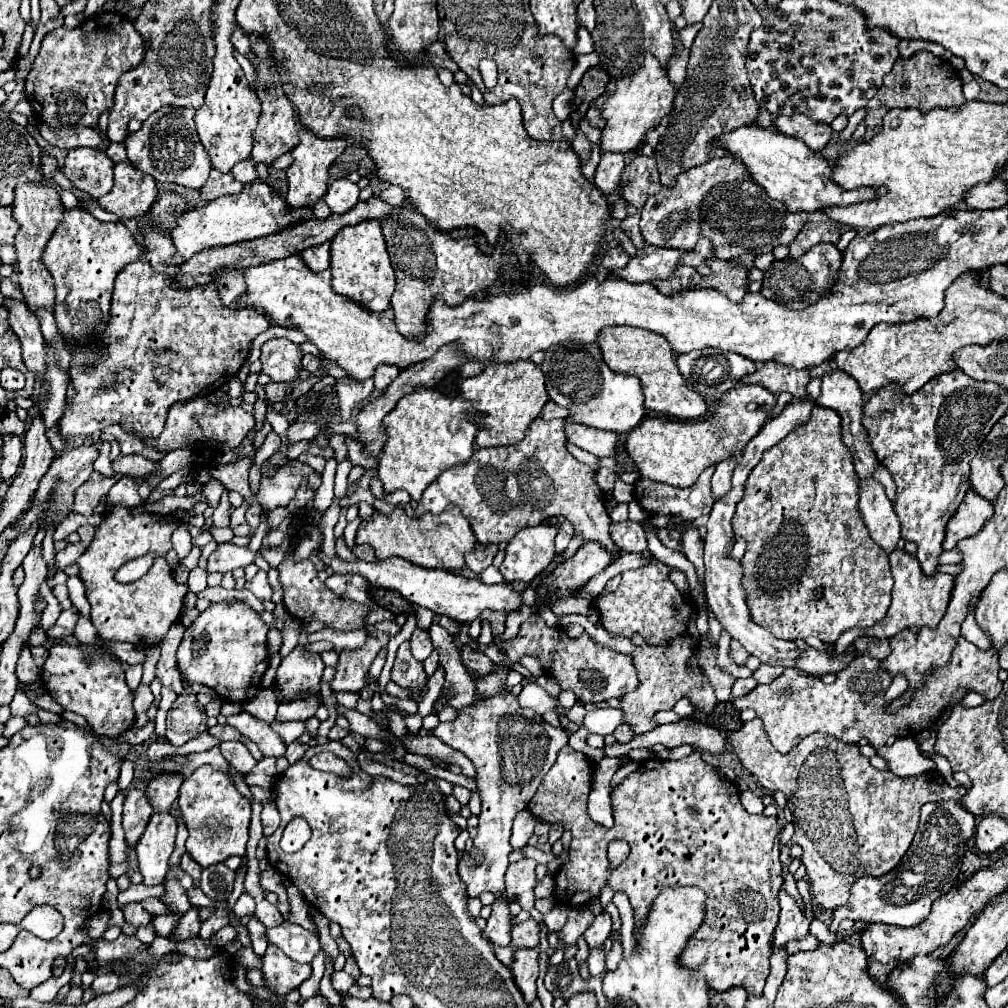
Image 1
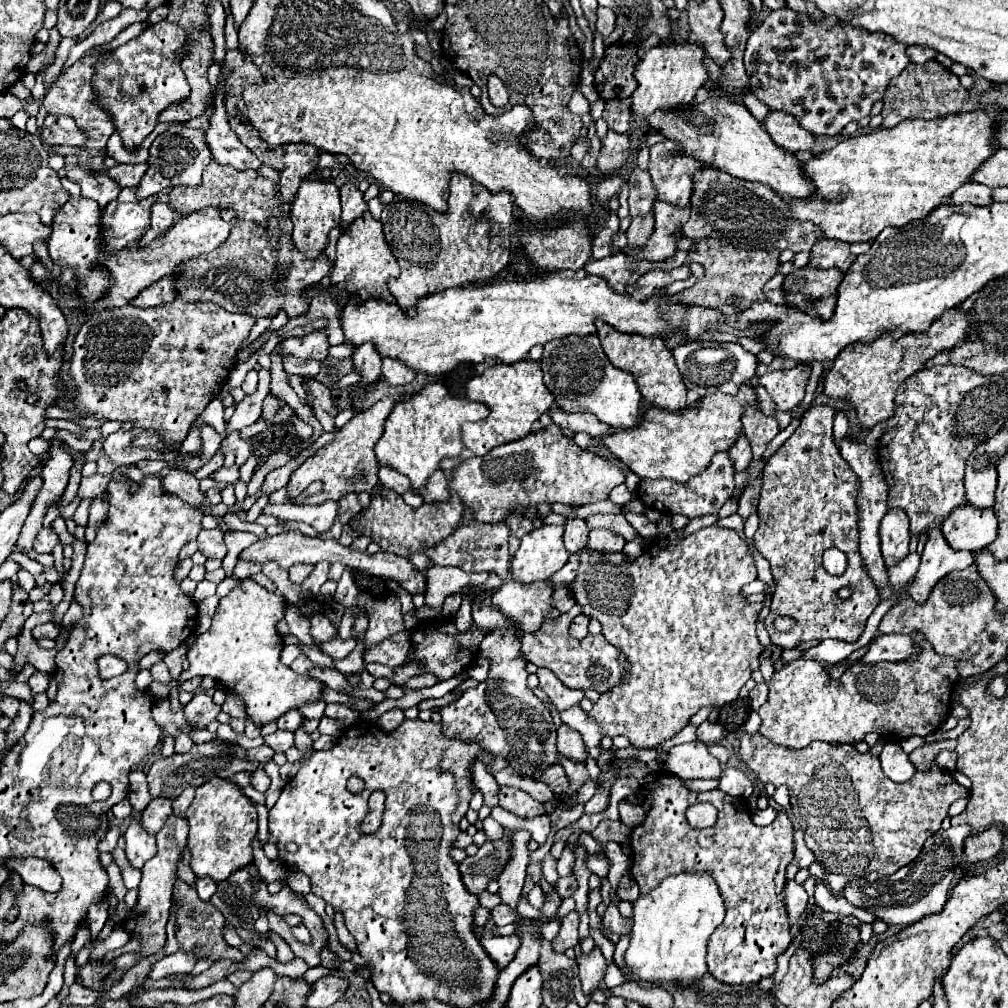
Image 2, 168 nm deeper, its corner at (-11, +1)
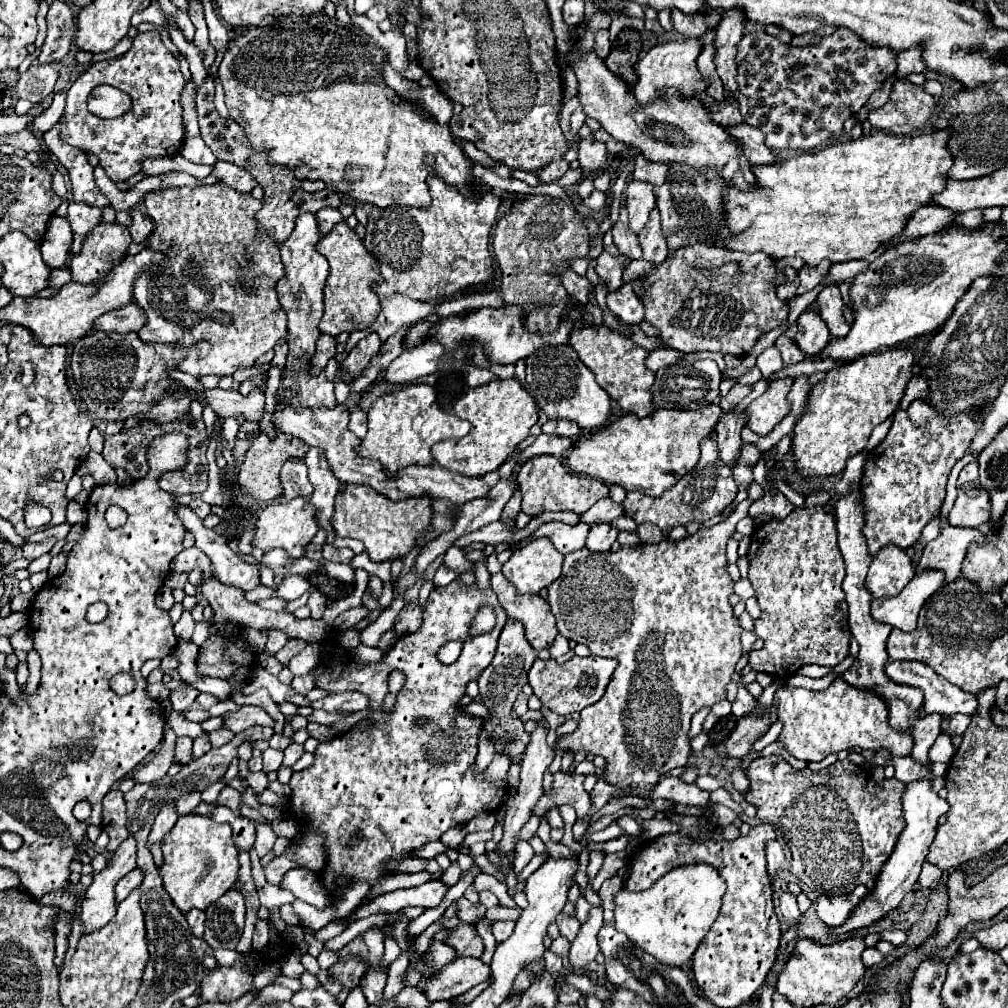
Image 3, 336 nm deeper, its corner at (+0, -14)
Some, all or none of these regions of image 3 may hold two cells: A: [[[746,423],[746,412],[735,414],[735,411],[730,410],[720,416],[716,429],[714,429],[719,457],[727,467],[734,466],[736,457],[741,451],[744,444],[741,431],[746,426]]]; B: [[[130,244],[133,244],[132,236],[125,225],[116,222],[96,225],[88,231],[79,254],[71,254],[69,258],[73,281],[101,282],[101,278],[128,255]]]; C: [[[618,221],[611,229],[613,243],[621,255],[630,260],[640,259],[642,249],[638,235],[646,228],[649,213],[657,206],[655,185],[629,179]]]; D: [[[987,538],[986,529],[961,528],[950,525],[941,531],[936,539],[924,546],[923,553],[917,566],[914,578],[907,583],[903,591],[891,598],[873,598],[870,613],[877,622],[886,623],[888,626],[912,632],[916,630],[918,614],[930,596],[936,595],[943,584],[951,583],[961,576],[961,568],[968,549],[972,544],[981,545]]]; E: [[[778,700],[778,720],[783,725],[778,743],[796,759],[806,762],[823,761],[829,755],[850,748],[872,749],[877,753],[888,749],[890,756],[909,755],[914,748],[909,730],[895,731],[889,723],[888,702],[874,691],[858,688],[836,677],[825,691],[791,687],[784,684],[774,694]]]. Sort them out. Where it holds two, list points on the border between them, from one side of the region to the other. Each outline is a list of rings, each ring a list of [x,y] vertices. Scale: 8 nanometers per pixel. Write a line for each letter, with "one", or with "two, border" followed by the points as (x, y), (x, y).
A: one
B: one
C: two, border (624, 205), (628, 216), (628, 227), (637, 235)
D: two, border (917, 572), (924, 569), (938, 569), (944, 575), (945, 583)
E: one

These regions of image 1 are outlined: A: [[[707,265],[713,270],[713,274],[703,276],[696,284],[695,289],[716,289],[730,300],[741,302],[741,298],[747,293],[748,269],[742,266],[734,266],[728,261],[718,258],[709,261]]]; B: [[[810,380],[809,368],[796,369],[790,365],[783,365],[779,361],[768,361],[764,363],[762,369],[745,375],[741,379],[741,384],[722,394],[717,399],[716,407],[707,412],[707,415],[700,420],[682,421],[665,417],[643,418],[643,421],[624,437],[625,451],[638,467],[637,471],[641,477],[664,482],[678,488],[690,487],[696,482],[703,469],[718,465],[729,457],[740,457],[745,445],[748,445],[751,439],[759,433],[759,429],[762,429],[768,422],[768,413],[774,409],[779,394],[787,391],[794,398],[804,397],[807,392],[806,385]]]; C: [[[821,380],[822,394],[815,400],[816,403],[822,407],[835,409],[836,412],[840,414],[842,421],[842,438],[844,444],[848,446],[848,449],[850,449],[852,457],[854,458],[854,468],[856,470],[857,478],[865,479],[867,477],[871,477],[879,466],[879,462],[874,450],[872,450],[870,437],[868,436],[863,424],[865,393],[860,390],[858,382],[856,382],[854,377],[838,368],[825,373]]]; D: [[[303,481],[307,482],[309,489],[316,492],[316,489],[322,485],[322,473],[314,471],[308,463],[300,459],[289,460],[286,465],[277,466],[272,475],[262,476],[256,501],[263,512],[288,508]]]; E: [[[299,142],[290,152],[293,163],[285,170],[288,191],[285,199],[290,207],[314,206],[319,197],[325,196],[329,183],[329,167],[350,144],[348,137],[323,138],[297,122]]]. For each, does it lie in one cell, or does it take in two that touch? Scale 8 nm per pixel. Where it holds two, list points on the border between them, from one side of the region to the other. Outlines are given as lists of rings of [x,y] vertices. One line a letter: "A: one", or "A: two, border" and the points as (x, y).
A: one
B: two, border (741, 384), (761, 384), (778, 394)
C: one
D: one
E: one

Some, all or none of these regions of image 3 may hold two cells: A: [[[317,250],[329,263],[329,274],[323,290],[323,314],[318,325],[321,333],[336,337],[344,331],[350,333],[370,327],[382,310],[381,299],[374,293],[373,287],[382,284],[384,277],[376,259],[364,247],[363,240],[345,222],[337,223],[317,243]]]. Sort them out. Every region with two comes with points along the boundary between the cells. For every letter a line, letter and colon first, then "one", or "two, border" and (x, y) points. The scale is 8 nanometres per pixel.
A: one

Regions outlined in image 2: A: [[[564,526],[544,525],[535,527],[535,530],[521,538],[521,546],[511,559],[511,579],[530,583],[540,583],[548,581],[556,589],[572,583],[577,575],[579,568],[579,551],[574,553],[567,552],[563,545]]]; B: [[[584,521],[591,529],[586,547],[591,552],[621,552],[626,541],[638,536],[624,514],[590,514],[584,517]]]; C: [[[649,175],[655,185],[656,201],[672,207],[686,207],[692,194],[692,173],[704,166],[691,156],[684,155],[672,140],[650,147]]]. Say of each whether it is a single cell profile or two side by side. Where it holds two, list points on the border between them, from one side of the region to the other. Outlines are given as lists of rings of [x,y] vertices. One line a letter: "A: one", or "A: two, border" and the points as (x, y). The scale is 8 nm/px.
A: two, border (570, 554), (567, 561), (548, 579), (549, 581)
B: two, border (591, 529), (612, 529), (625, 541)
C: one

